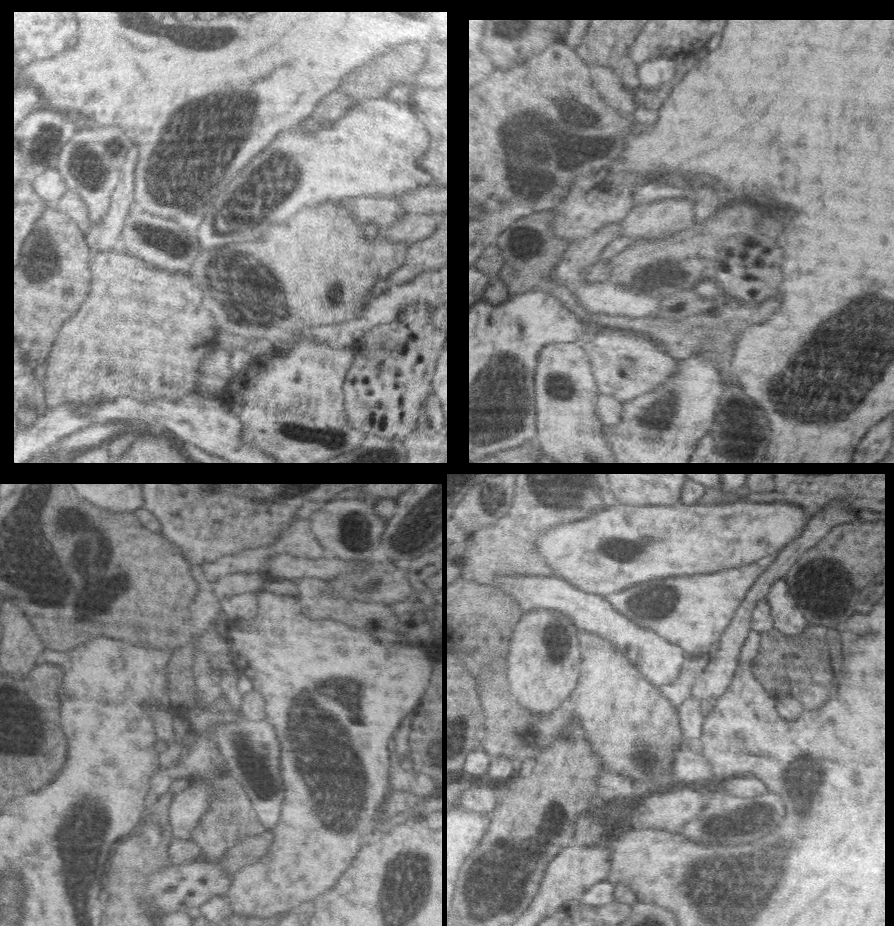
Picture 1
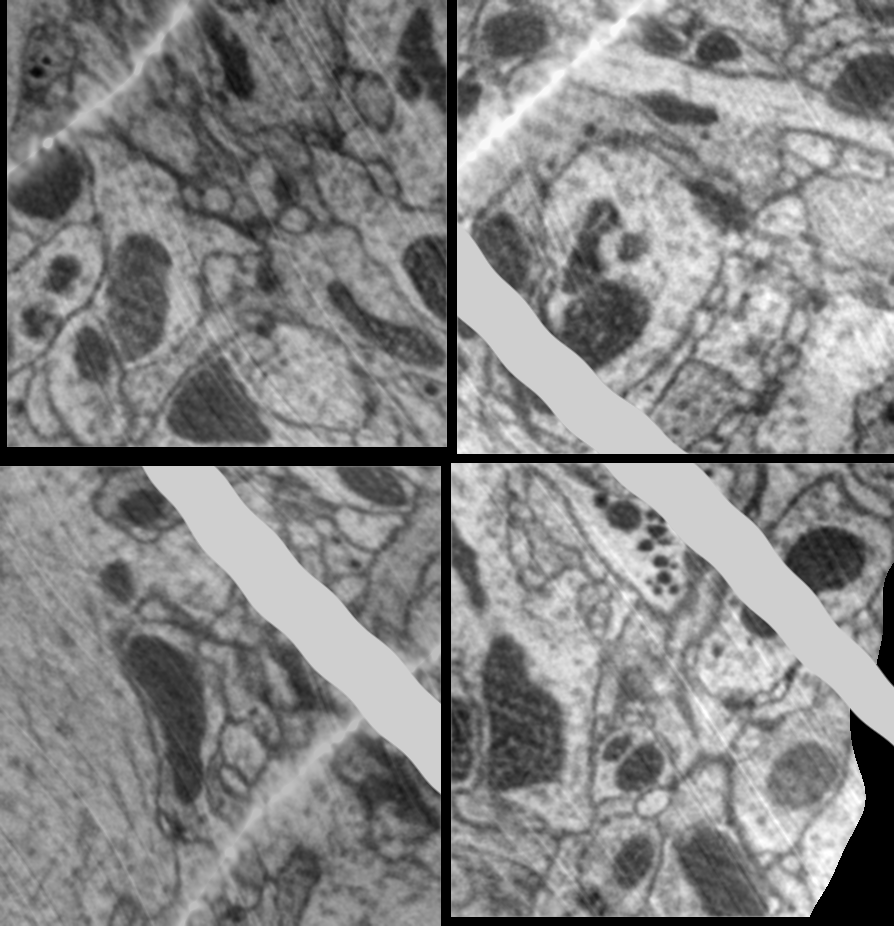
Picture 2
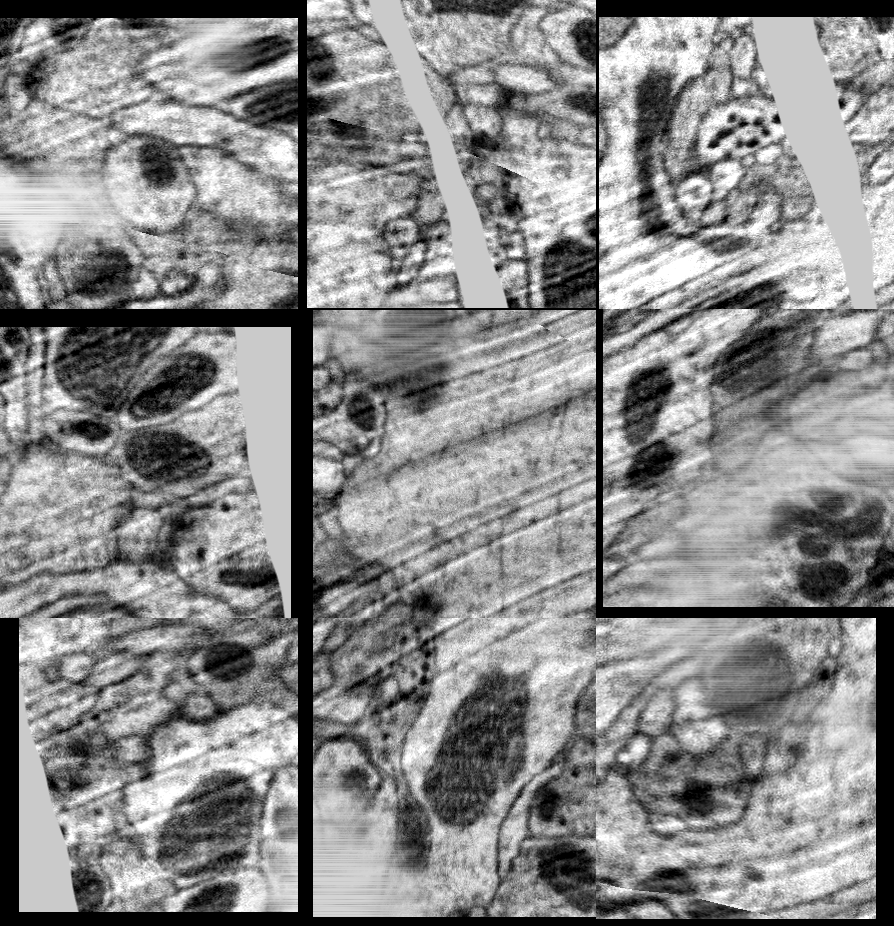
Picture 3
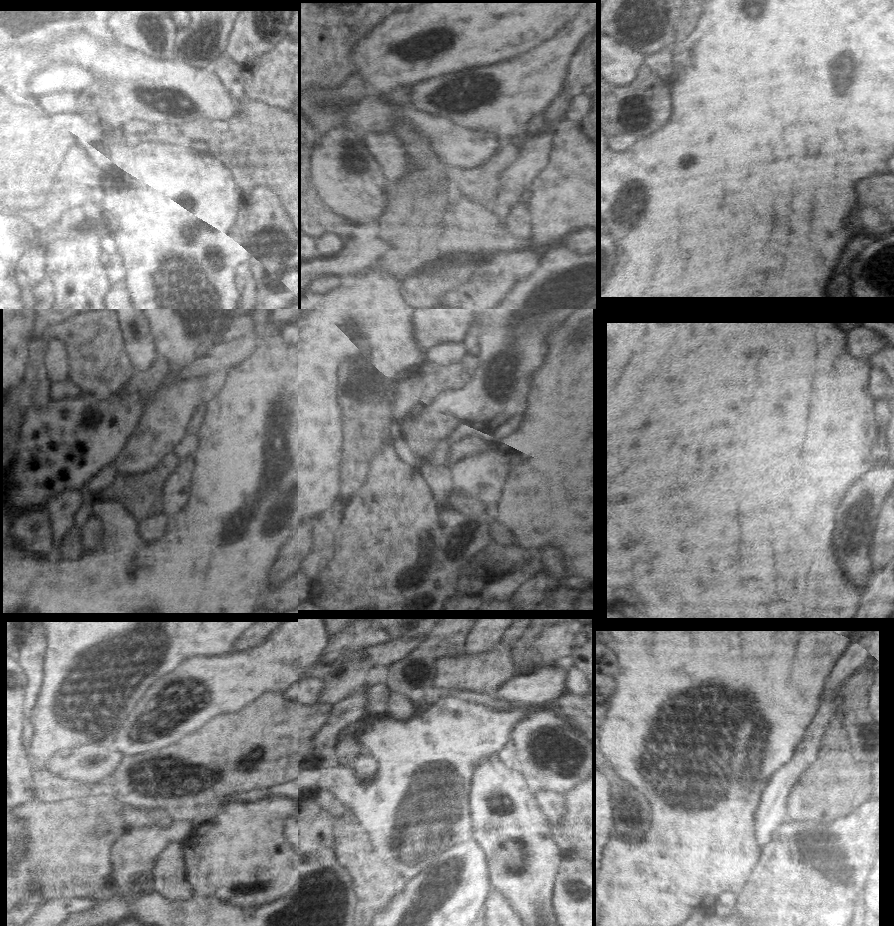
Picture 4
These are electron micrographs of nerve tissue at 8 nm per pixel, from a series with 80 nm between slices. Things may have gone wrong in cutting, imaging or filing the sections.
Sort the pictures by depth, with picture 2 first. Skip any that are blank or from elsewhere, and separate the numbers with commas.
2, 4, 3, 1

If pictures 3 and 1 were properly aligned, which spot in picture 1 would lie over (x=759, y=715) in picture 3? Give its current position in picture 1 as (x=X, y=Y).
(x=830, y=612)

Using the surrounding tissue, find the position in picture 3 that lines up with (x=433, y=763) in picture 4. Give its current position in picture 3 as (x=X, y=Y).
(x=229, y=772)

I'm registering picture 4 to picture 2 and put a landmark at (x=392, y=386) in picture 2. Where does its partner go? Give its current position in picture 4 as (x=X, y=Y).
(x=175, y=825)

